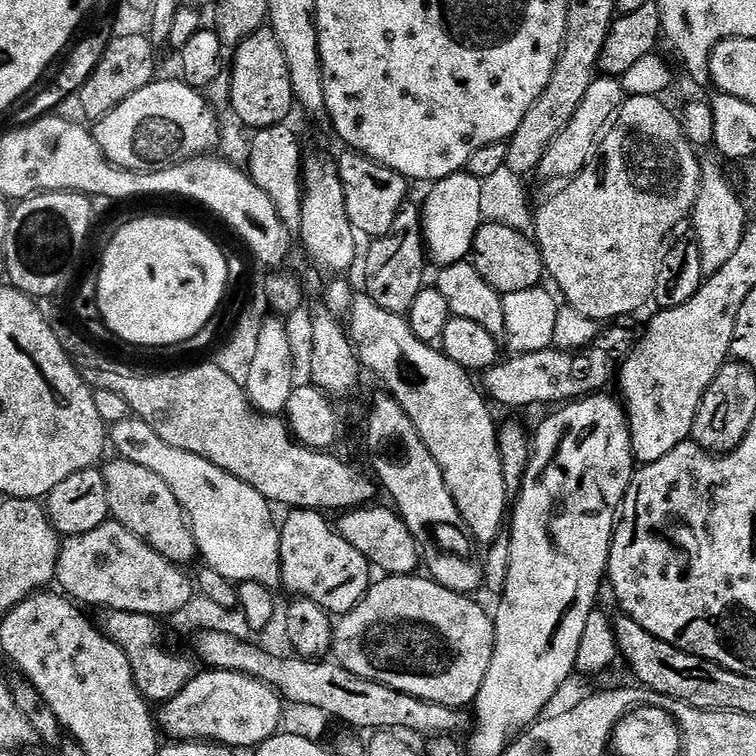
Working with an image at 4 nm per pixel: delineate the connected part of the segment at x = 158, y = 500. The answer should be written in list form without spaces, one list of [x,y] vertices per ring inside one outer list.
[[[121,458],[113,459],[102,468],[111,519],[130,530],[130,534],[134,534],[142,542],[149,544],[171,564],[188,566],[192,559],[195,561],[198,553],[189,530],[188,519],[170,488],[156,473],[156,469],[147,469]]]

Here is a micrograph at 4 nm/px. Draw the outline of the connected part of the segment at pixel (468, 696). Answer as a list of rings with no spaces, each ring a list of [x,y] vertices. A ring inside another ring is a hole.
[[[385,575],[380,578],[384,580],[377,584],[375,581],[367,596],[339,617],[330,648],[333,653],[336,651],[335,659],[341,668],[358,678],[366,678],[369,684],[392,687],[432,704],[464,710],[475,701],[482,678],[486,678],[494,652],[496,626],[493,617],[489,613],[487,616],[483,606],[475,604],[471,595],[444,588],[435,579],[428,577],[427,580],[420,575]]]

